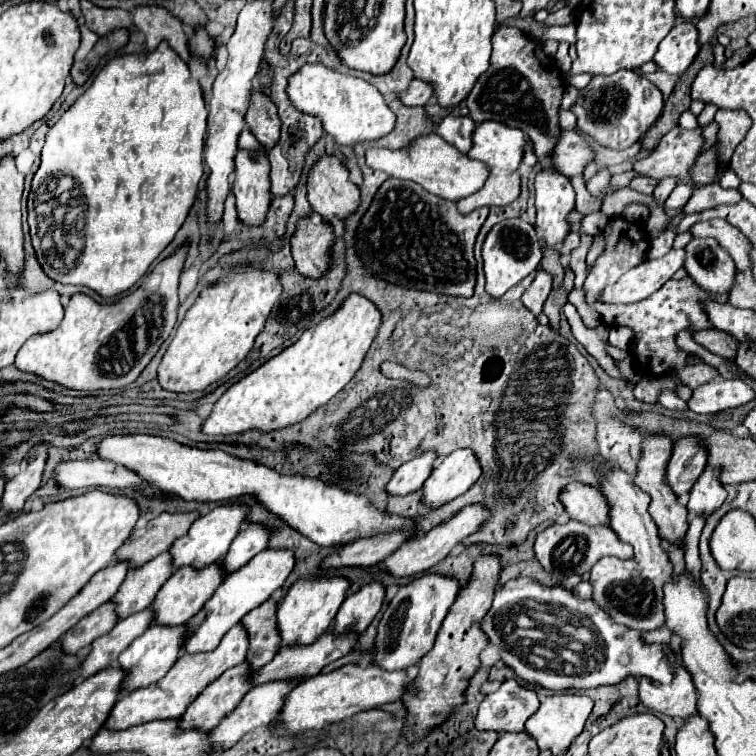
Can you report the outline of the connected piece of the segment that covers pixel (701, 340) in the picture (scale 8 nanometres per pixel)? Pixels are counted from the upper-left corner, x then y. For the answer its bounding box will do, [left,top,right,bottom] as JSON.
[693,330,737,360]

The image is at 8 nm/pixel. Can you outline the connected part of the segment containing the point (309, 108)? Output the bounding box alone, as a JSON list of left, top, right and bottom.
[287,64,395,146]

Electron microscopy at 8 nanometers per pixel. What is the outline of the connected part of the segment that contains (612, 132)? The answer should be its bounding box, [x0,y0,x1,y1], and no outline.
[573,70,663,150]

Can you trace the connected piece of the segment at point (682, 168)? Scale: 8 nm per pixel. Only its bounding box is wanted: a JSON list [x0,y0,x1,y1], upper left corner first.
[635,126,703,182]

